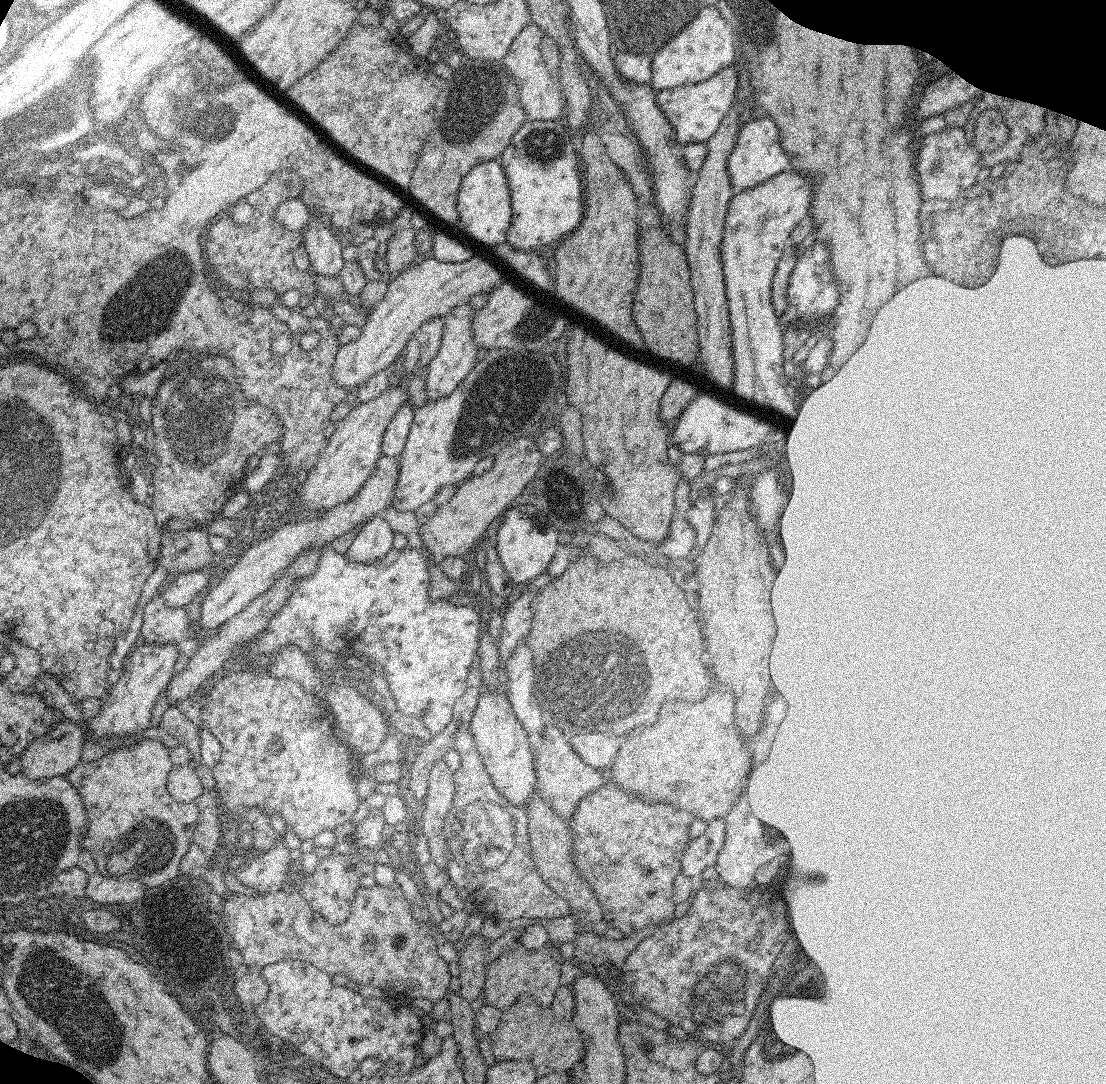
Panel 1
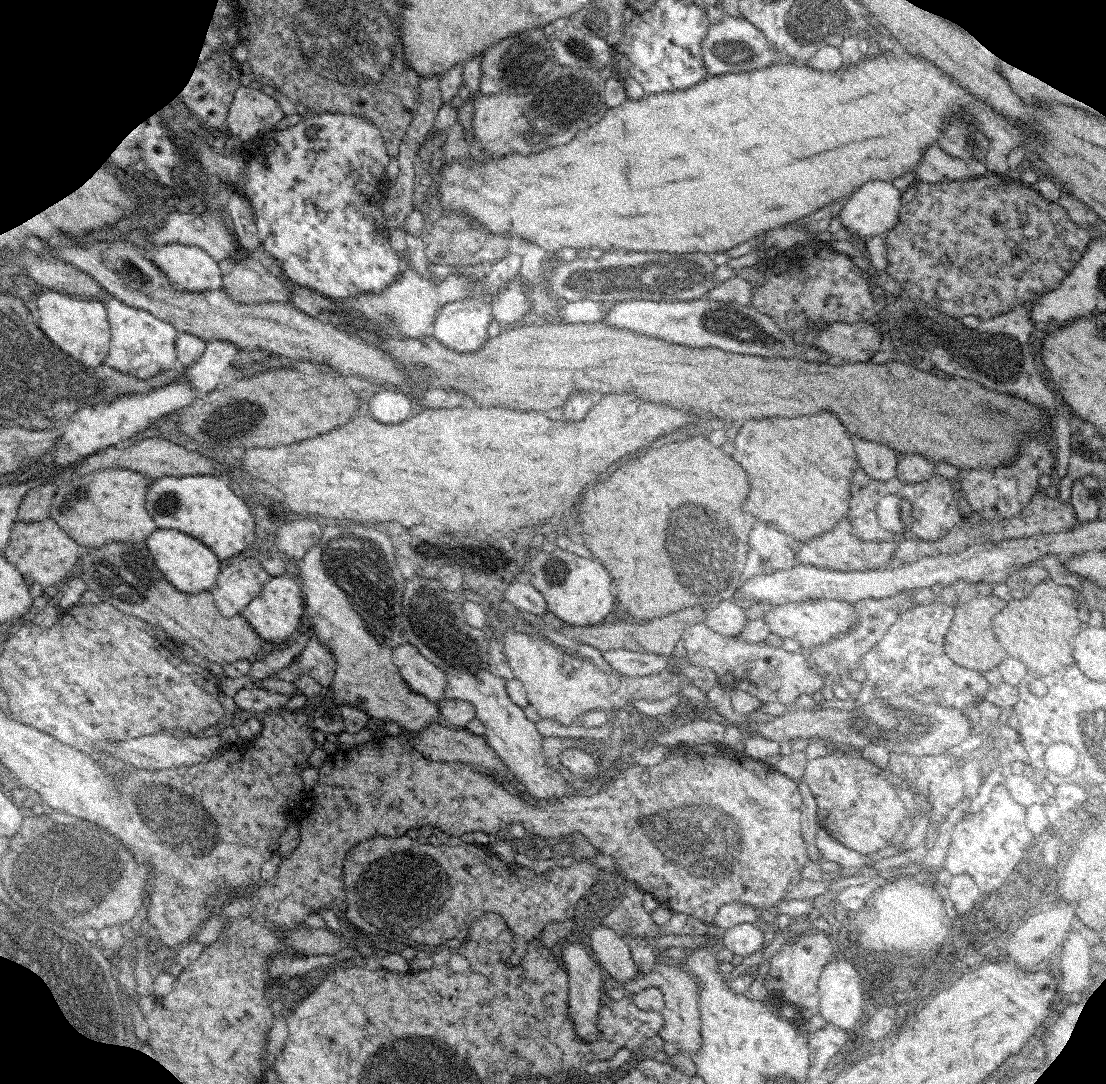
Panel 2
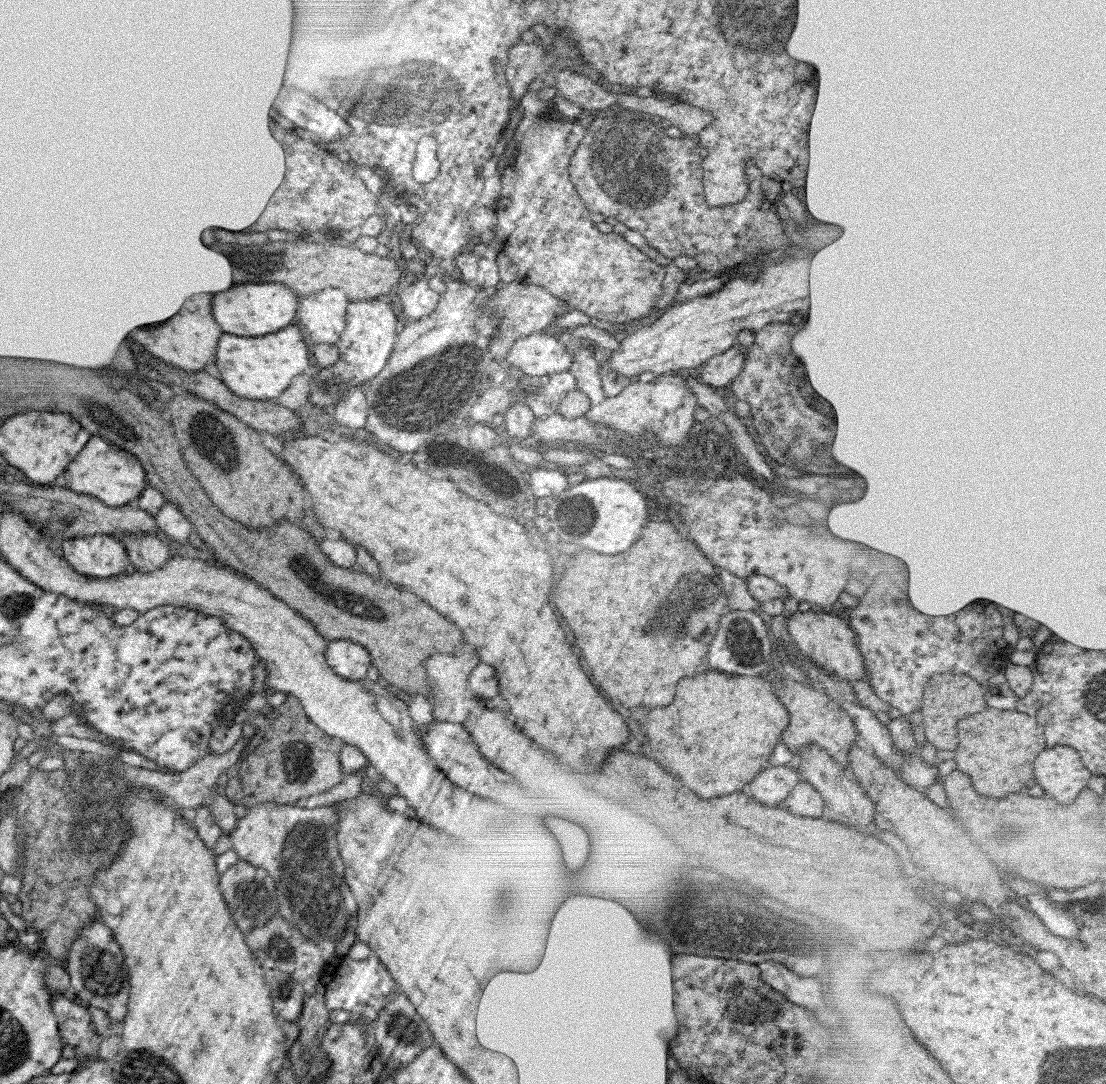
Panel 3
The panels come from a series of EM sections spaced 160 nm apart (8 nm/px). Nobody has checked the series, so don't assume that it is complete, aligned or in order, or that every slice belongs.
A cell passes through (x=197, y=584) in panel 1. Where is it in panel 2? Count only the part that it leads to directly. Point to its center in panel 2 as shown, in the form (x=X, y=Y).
(x=584, y=992)

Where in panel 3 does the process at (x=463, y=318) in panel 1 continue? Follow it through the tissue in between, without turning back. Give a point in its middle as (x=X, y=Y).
(x=539, y=355)

